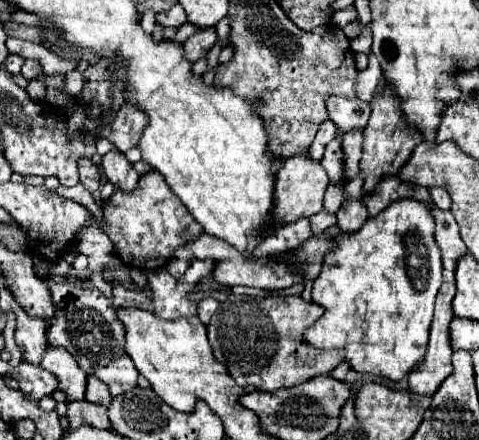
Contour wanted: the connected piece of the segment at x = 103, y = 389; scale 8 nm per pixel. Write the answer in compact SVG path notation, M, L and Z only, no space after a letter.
M89 377L87 379L87 391L85 391L85 399L91 403L99 403L99 405L109 405L111 401L111 393L107 389L107 385L97 379L97 377Z

